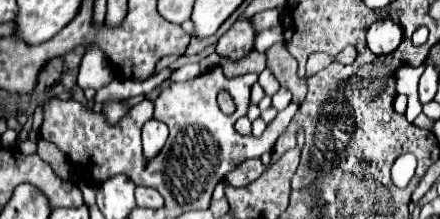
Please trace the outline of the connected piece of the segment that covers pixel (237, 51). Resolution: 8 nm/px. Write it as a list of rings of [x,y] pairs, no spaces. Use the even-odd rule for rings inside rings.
[[[247,20],[235,22],[229,30],[219,39],[216,46],[217,53],[231,60],[244,58],[253,50],[253,40],[256,32],[251,28]]]

